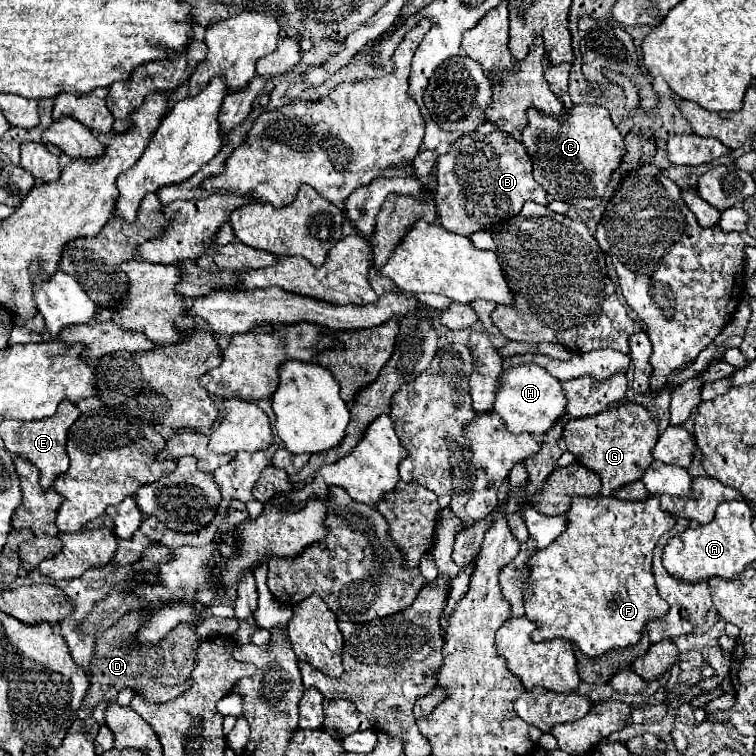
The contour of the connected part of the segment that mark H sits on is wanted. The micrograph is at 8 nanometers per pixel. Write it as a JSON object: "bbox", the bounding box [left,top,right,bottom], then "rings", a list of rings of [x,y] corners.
{"bbox":[495,364,567,436],"rings":[[[525,364],[519,368],[503,370],[501,384],[497,390],[495,412],[505,420],[509,432],[529,432],[533,436],[543,436],[559,418],[565,416],[567,398],[557,378],[553,378],[545,368],[535,364]]]}

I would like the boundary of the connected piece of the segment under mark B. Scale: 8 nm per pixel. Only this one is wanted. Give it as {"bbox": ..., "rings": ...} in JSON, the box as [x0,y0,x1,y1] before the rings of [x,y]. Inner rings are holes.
{"bbox":[435,130,549,236],"rings":[[[497,130],[487,136],[481,132],[471,132],[471,134],[461,136],[447,154],[439,156],[435,204],[437,204],[439,220],[449,232],[469,236],[479,230],[489,230],[495,226],[495,218],[497,218],[497,222],[505,222],[505,220],[517,216],[527,200],[533,200],[543,206],[549,204],[545,188],[533,180],[531,160],[527,156],[525,148],[521,146],[521,142],[505,140],[505,136],[501,136],[501,132],[497,132]]]}

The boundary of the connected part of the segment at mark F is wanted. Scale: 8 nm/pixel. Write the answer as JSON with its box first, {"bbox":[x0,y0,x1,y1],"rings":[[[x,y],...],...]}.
{"bbox":[525,496,675,658],"rings":[[[651,496],[641,502],[625,502],[619,498],[579,498],[573,500],[573,508],[567,512],[569,528],[549,548],[531,556],[529,588],[525,598],[525,616],[537,622],[537,630],[531,634],[535,642],[565,638],[579,646],[589,658],[599,658],[613,648],[635,646],[645,626],[651,620],[661,620],[669,612],[669,604],[661,600],[651,570],[653,548],[661,534],[675,526],[675,518],[659,508],[659,498]]]}

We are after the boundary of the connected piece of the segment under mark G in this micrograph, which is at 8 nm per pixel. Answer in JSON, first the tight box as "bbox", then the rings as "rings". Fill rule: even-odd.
{"bbox":[563,400,657,496],"rings":[[[631,400],[621,402],[611,410],[605,410],[589,418],[571,418],[569,422],[565,422],[563,428],[563,440],[567,444],[567,450],[575,456],[579,464],[583,464],[589,470],[595,470],[601,476],[603,484],[599,496],[615,496],[613,492],[617,492],[619,488],[631,484],[633,480],[641,480],[645,468],[649,468],[655,460],[651,450],[657,438],[657,420],[651,416],[647,408]]]}

